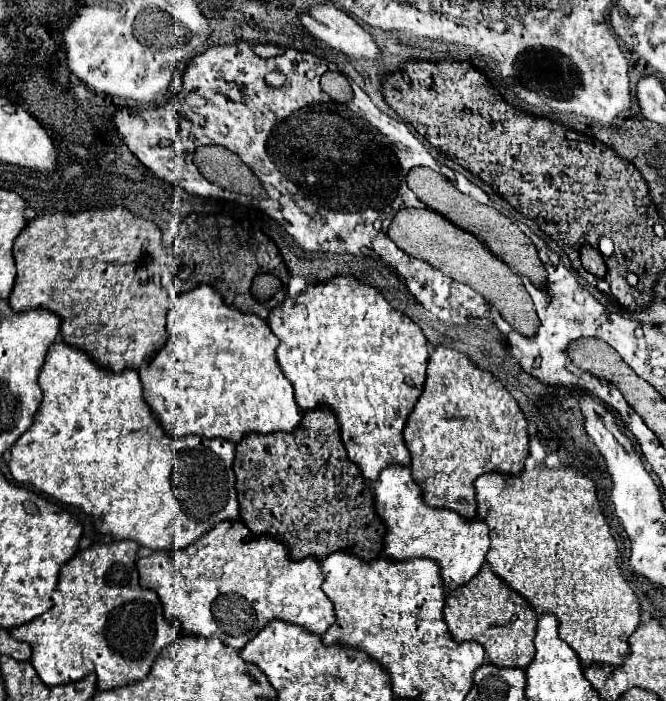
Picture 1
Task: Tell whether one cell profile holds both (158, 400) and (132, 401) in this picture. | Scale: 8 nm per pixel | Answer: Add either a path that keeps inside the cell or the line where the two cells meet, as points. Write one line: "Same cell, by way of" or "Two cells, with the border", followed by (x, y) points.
Two cells, with the border (138, 371), (143, 386), (143, 397), (149, 406), (152, 416), (173, 439)

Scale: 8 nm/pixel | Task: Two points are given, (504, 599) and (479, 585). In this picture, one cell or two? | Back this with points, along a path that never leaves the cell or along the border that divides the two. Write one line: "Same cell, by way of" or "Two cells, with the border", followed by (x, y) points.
Same cell, by way of (492, 594)

